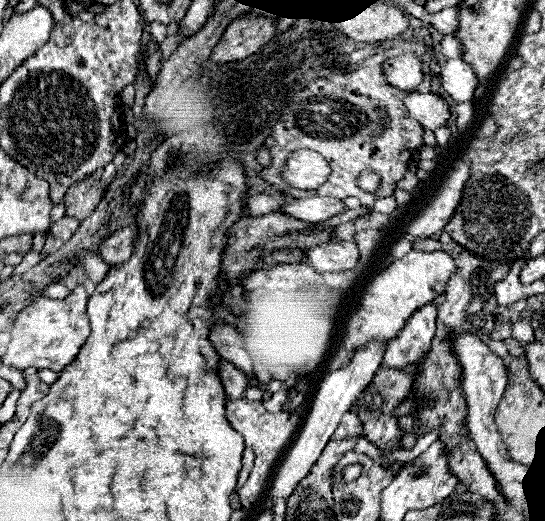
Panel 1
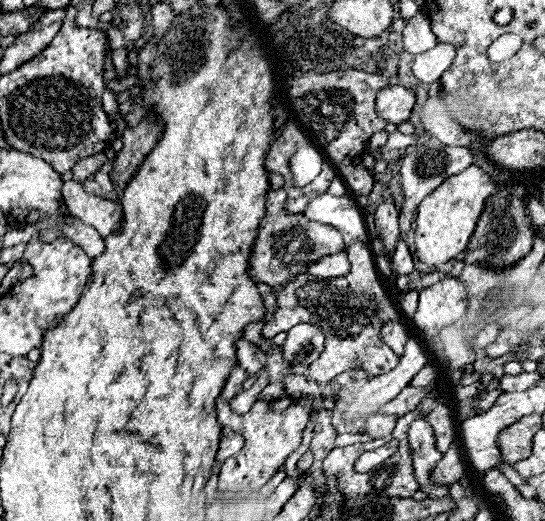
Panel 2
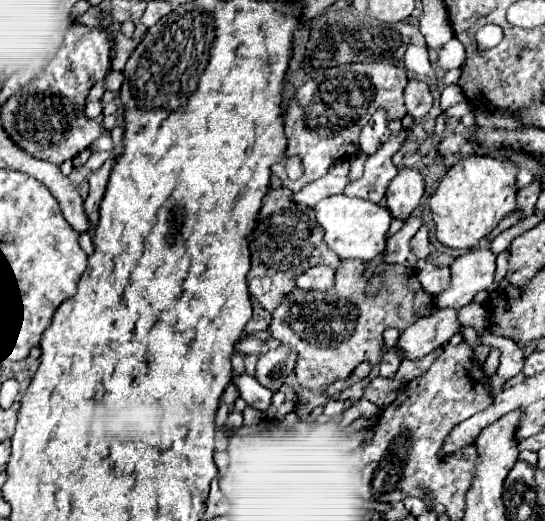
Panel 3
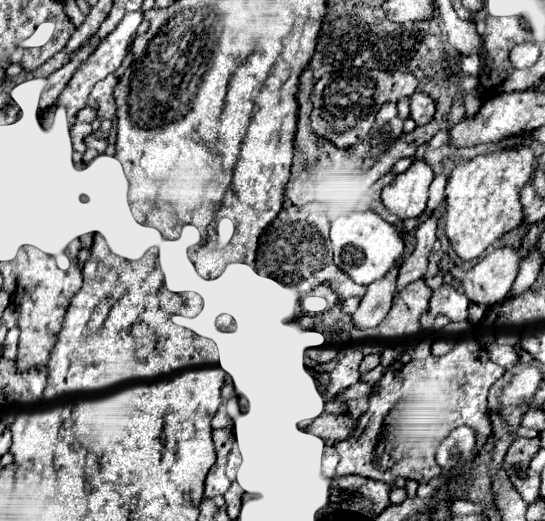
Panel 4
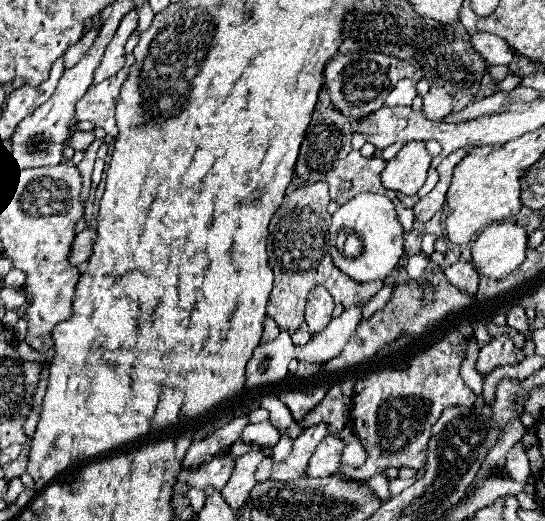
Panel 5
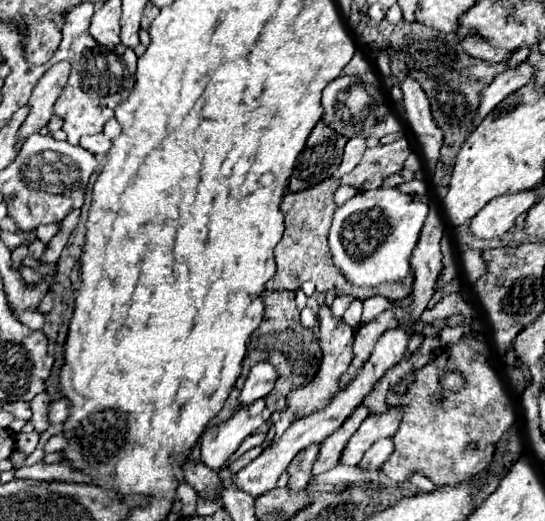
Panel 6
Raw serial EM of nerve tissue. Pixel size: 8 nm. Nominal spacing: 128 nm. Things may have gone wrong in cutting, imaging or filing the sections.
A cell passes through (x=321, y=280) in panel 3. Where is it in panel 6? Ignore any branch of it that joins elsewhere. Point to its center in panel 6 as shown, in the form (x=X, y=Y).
(x=335, y=340)

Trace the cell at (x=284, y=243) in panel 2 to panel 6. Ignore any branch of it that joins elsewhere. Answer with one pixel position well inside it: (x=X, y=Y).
(x=304, y=254)

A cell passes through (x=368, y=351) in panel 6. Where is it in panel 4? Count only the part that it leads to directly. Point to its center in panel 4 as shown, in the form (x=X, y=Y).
(x=347, y=375)

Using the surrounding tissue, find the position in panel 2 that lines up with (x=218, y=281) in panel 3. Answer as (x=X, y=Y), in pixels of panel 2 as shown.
(x=232, y=279)

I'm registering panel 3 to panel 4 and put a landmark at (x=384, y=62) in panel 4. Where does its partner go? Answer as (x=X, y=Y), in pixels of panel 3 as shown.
(x=383, y=55)

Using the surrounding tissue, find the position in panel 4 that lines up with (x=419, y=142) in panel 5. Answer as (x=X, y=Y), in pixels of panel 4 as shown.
(x=418, y=151)

